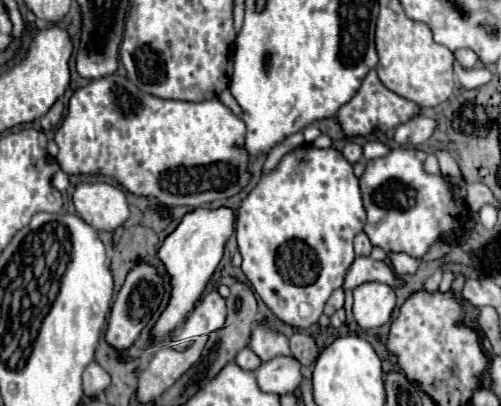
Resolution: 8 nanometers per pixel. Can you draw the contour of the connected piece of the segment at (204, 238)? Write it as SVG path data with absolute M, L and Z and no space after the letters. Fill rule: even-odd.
M195 209L193 213L187 213L181 221L181 225L161 243L159 249L159 259L165 263L169 275L171 275L171 301L169 307L163 311L163 315L159 317L157 325L153 327L153 337L159 341L163 339L167 333L171 333L175 327L179 327L187 315L191 313L191 309L195 307L195 303L201 299L201 293L205 291L205 285L209 281L209 277L213 275L213 271L217 269L221 257L223 257L223 247L225 241L229 239L229 235L233 233L233 211L231 209Z

